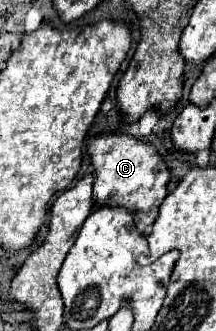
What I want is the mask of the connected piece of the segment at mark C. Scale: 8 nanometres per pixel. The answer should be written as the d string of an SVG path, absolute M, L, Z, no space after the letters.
M97 133L89 137L87 153L95 167L93 199L95 205L123 205L135 211L135 225L147 235L157 219L159 205L167 195L167 183L171 179L169 167L149 141L139 141L133 135L121 133Z

